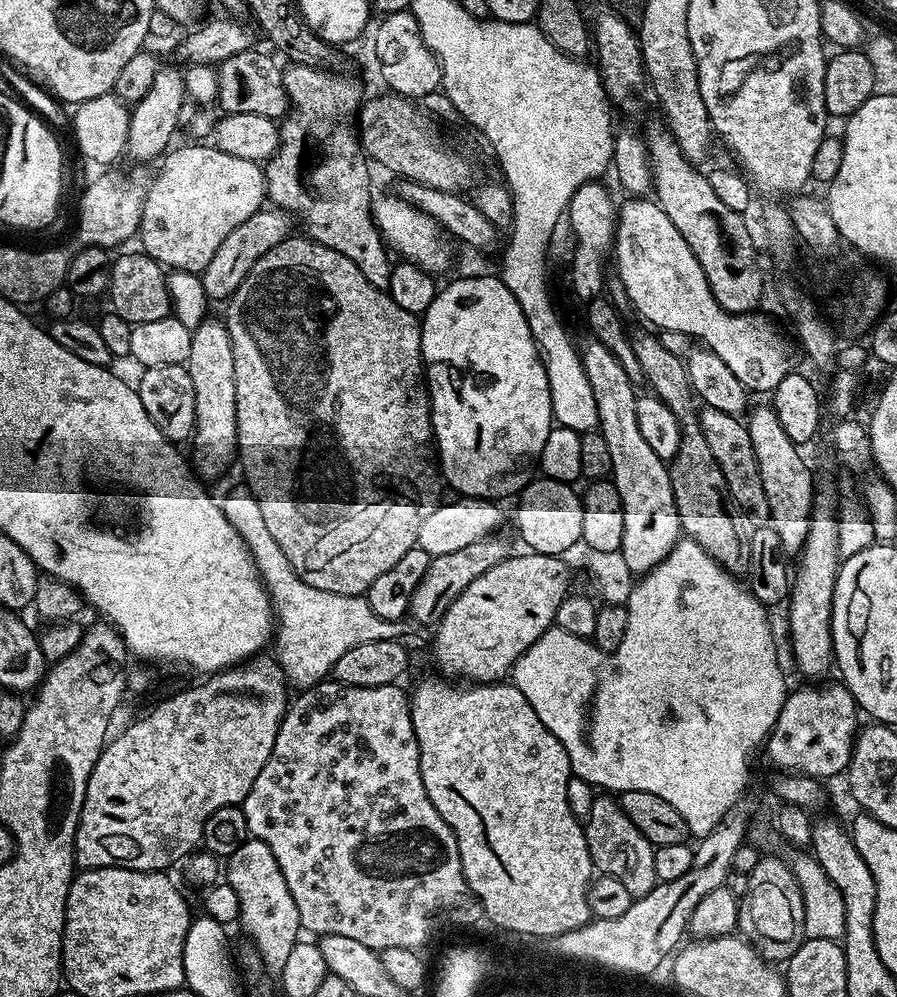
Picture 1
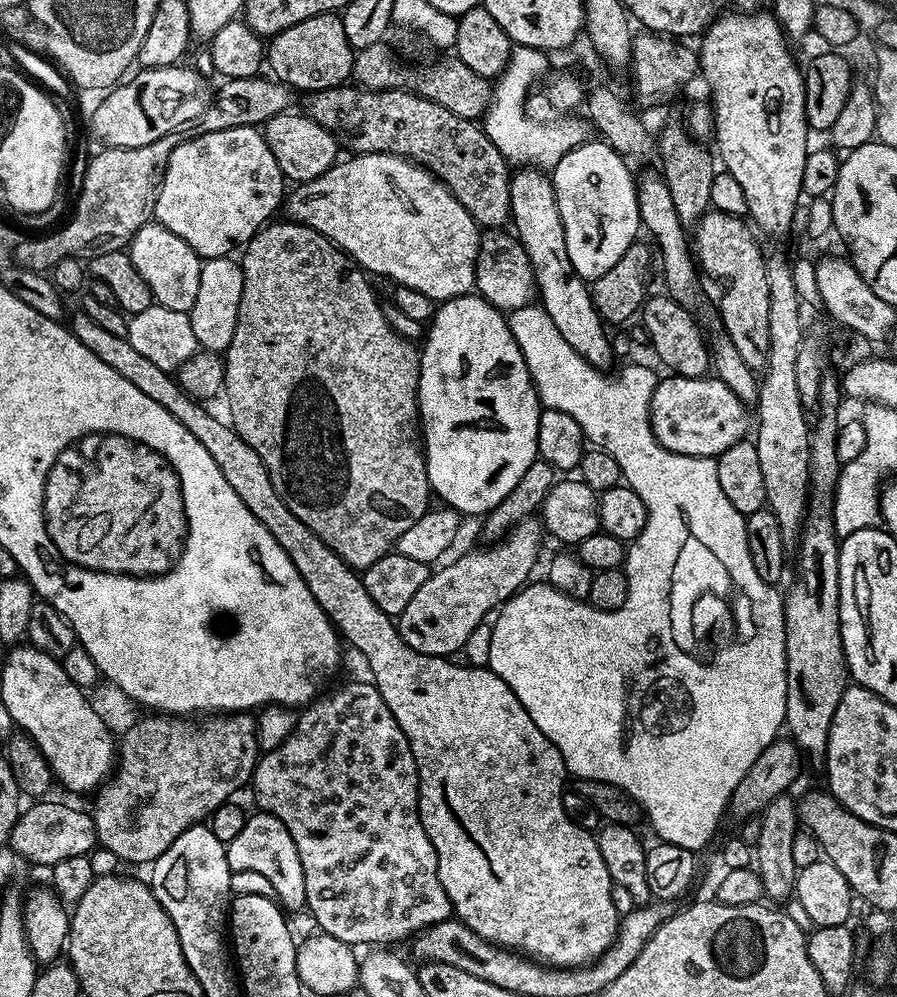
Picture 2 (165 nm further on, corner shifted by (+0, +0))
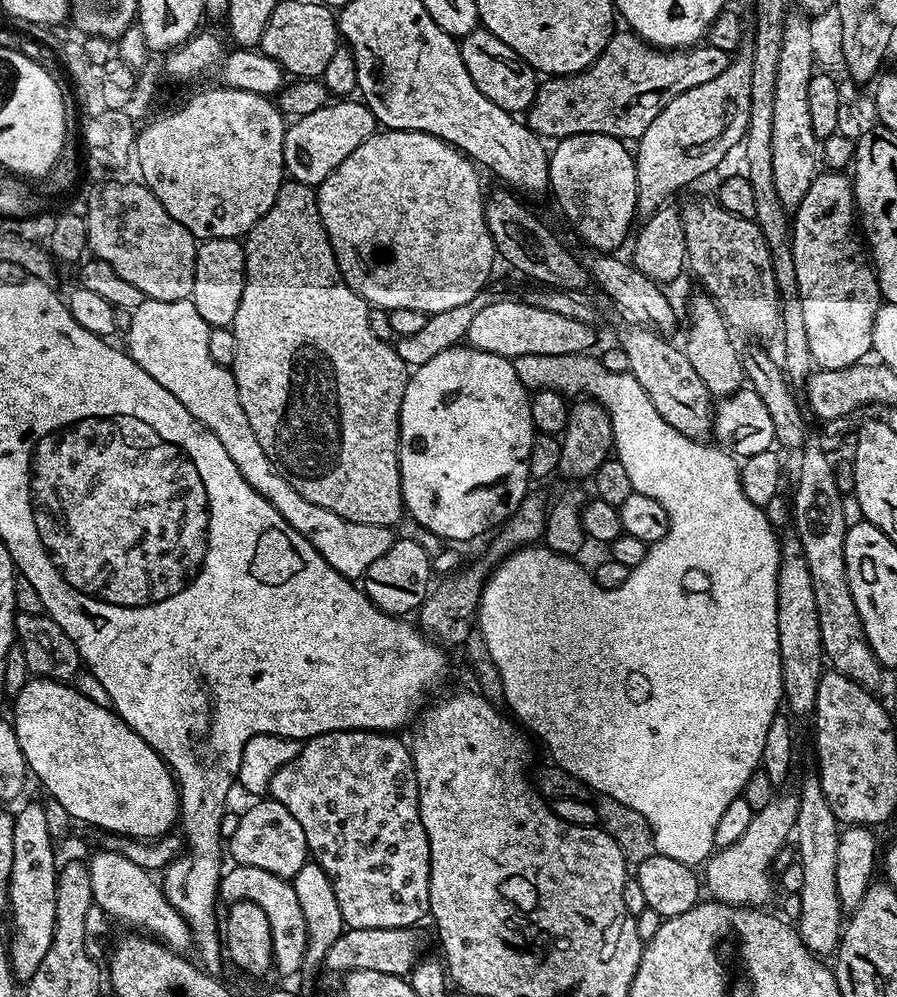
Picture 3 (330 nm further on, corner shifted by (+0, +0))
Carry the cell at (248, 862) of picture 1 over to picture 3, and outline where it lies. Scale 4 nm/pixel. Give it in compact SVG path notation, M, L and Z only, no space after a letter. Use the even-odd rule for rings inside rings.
M260 798L257 800L260 800L257 804L252 804L248 809L243 809L240 812L238 830L234 830L234 834L227 837L226 840L227 855L229 852L236 864L254 866L258 870L270 870L270 874L275 876L285 878L296 876L298 870L302 870L302 866L309 863L310 860L306 834L302 834L302 826L298 826L298 818L294 818L294 814L290 814L290 810L286 810L286 806L282 806L282 802L271 798Z

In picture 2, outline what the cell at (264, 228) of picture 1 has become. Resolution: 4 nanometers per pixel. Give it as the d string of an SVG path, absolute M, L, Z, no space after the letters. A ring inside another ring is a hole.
M366 152L363 154L352 154L347 158L349 160L341 159L333 164L331 168L327 168L318 178L297 183L293 187L296 189L293 192L291 189L286 196L286 208L288 204L287 215L298 224L305 224L314 230L318 230L318 234L322 234L330 243L336 245L345 256L355 261L365 273L371 274L373 277L384 277L392 280L395 285L402 288L422 290L422 294L426 294L431 300L437 302L469 295L473 291L476 282L476 259L478 258L481 229L478 227L474 217L462 206L462 202L458 202L458 198L454 198L454 194L450 194L450 190L440 179L427 172L426 169L421 168L420 165L413 164L410 160L405 160L403 156Z

